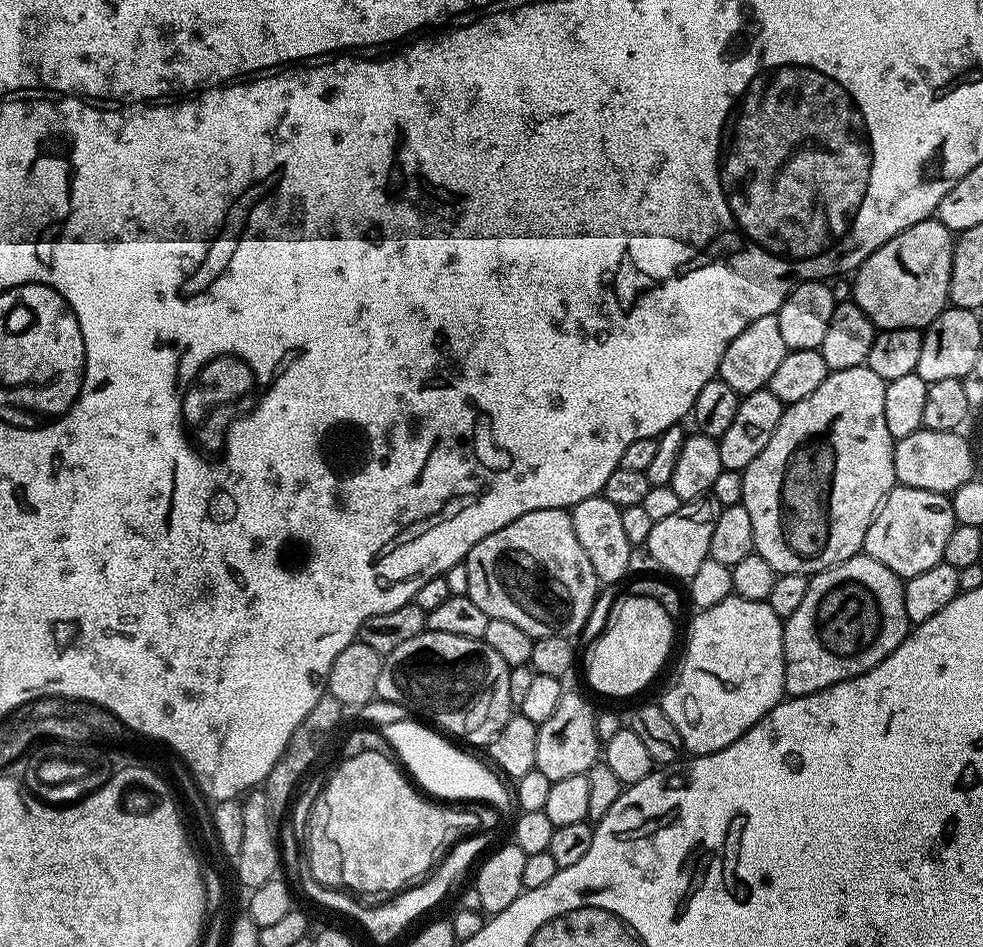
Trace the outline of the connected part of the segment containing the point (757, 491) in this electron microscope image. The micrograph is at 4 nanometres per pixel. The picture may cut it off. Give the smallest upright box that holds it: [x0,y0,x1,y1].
[742,366,898,577]

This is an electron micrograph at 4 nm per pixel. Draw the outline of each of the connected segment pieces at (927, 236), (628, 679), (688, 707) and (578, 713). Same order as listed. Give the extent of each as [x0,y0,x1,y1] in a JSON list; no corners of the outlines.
[[851,218,953,329],[589,595,674,696],[658,595,785,757],[535,690,602,781]]

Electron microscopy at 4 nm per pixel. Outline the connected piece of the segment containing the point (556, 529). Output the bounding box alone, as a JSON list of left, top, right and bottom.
[463,508,598,638]

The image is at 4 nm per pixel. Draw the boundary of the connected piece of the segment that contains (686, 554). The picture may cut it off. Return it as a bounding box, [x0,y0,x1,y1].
[646,494,721,582]

